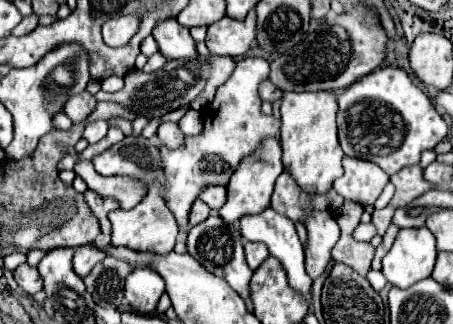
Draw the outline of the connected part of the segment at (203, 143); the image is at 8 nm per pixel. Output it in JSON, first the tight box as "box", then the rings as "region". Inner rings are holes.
{"box":[160,57,280,225],"region":[[[248,57],[238,61],[230,79],[216,91],[210,109],[204,111],[204,131],[198,137],[186,137],[186,143],[176,151],[160,147],[166,171],[164,201],[174,213],[178,225],[184,225],[188,221],[188,211],[206,185],[226,185],[240,161],[256,153],[262,147],[264,139],[274,137],[280,141],[280,119],[260,113],[262,101],[258,97],[258,85],[268,79],[268,71],[270,67],[266,59]]]}

